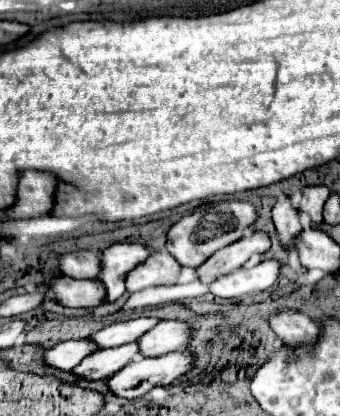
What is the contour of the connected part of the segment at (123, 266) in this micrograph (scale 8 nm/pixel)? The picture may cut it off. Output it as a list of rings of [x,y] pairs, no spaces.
[[[114,243],[100,253],[102,257],[102,281],[108,289],[108,303],[116,301],[124,293],[126,275],[144,263],[152,251],[140,243]]]

